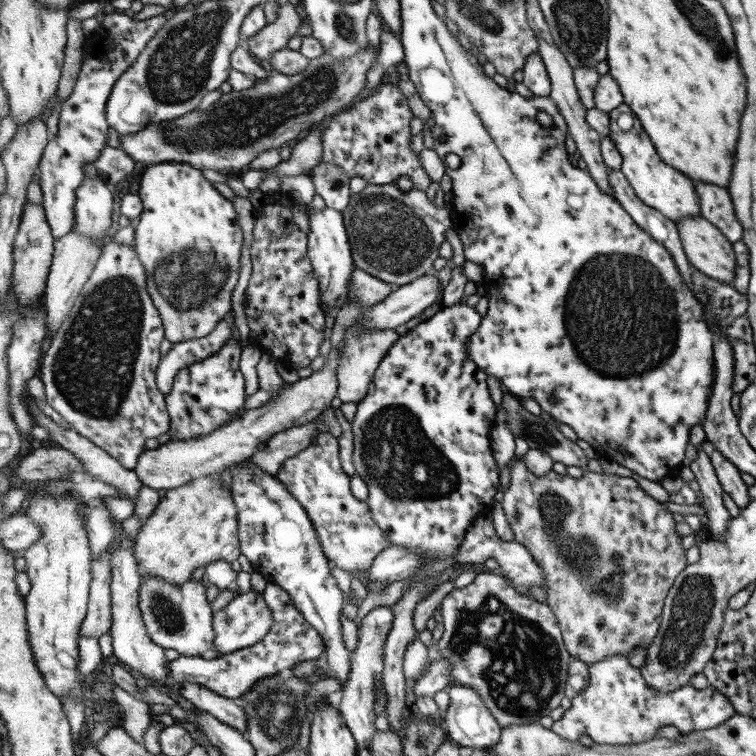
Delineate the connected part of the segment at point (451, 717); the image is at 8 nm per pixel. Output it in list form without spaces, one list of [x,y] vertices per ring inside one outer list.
[[[455,685],[449,690],[450,705],[444,713],[445,731],[450,740],[461,746],[471,748],[488,748],[495,746],[502,738],[502,727],[493,717],[493,713],[486,707],[483,697],[469,687]]]

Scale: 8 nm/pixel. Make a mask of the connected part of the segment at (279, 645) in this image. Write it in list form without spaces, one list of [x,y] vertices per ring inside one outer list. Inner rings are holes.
[[[267,582],[263,593],[267,604],[273,609],[275,619],[270,633],[253,646],[216,659],[183,655],[179,660],[169,662],[171,675],[175,676],[178,684],[203,685],[223,697],[239,701],[240,697],[247,694],[257,682],[275,674],[287,675],[296,664],[305,661],[313,662],[319,656],[327,654],[325,639],[312,624],[309,624],[305,615],[297,608],[290,594],[282,586]]]

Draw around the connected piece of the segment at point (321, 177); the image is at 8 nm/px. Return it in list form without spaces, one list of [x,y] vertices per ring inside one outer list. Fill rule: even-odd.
[[[325,163],[315,167],[310,180],[315,183],[317,194],[326,201],[328,208],[345,211],[351,202],[351,178],[342,166]]]

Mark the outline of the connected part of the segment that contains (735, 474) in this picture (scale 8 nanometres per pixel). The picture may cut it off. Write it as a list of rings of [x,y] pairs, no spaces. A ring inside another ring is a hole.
[[[711,449],[711,456],[719,480],[723,485],[724,492],[729,495],[729,498],[733,500],[739,510],[745,508],[749,500],[747,496],[747,486],[741,481],[741,477],[739,477],[740,471],[738,471],[719,450]]]

